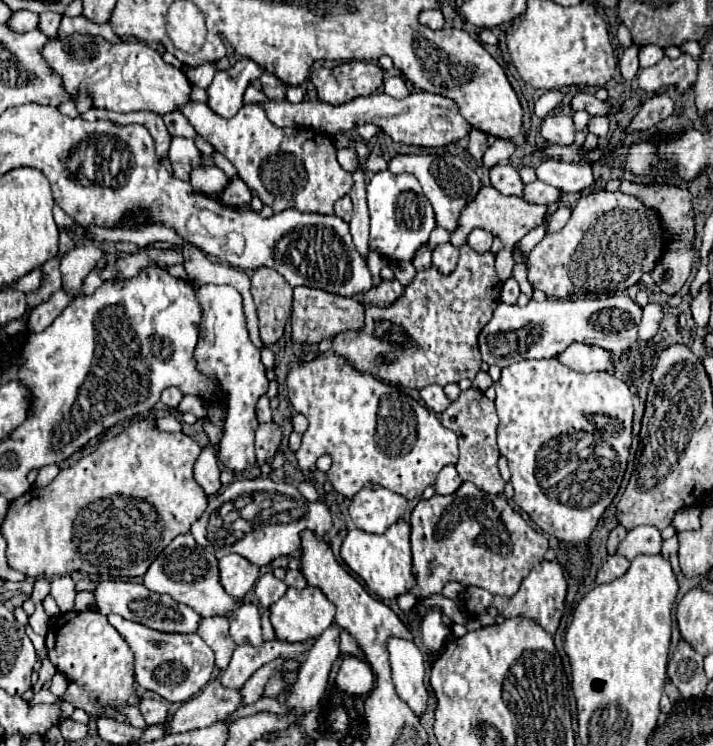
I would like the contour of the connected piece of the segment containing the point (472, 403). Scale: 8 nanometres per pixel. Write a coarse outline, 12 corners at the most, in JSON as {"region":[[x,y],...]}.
{"region":[[466,389],[442,413],[462,481],[500,495],[496,409]]}

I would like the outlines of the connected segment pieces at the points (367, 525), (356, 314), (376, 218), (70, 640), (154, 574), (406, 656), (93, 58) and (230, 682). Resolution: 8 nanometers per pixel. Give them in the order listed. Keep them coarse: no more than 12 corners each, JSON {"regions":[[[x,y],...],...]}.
{"regions":[[[382,487],[350,501],[350,517],[366,533],[384,533],[408,501]],[[294,287],[292,339],[320,343],[360,329],[364,307]],[[418,179],[368,183],[370,247],[412,259],[436,227]],[[100,613],[52,617],[46,647],[92,719],[134,685],[134,657]],[[190,533],[152,561],[144,587],[202,617],[230,617],[238,599],[218,561]],[[388,641],[394,687],[420,717],[428,711],[424,657],[412,641]],[[74,33],[40,49],[66,93],[170,113],[186,75],[140,41]],[[316,639],[238,645],[222,685],[242,687],[262,665],[302,659]]]}

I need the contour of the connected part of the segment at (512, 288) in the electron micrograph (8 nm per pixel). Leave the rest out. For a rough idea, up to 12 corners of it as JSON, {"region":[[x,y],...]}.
{"region":[[508,279],[502,285],[500,301],[516,303],[520,295],[518,283]]}

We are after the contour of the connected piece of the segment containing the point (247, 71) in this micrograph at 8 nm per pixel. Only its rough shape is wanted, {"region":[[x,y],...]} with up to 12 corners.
{"region":[[240,59],[216,71],[206,89],[208,107],[234,117],[262,67]]}

